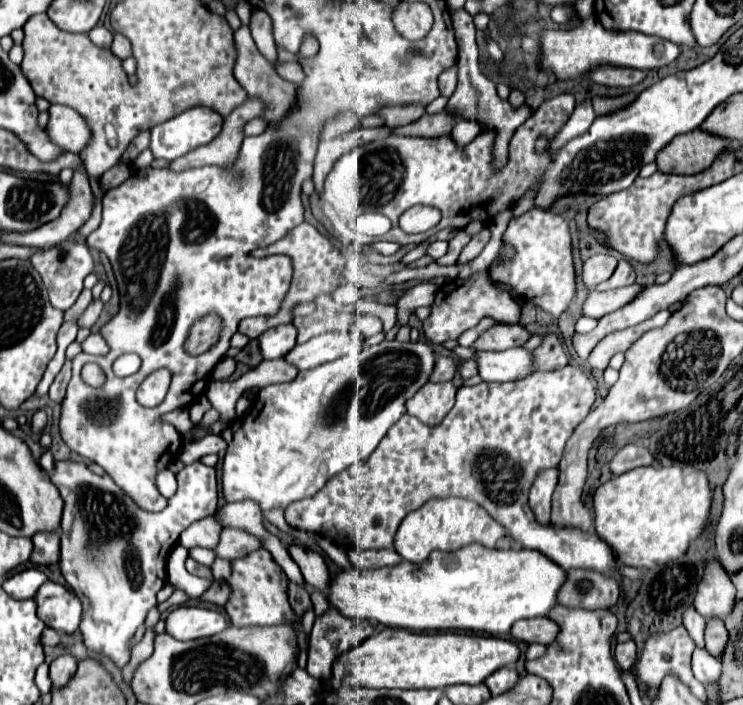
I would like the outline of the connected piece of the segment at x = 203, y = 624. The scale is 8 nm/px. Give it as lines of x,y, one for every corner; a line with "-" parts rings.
177,607
165,619
165,631
179,641
191,641
211,637
227,627
225,617
219,611
203,607

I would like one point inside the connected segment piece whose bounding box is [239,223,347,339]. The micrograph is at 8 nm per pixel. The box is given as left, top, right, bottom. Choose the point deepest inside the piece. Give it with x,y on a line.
316,263

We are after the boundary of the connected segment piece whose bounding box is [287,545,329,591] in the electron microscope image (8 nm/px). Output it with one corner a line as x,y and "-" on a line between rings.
291,545
287,547
291,559
299,565
305,583
317,591
325,591
329,585
329,573
323,557
307,545

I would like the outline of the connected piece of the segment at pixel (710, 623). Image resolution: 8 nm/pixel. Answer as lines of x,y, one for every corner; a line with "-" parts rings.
711,617
707,619
705,625
705,647
711,651
711,655
721,655
723,647
727,645
727,629
723,625
721,617

